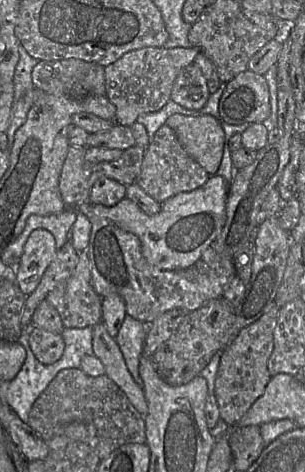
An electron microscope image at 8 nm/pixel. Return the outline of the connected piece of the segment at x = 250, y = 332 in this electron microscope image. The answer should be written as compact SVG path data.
M275 304L258 320L244 327L236 338L223 348L215 378L215 396L220 417L234 426L249 410L252 404L264 393L271 379L268 360L274 347L274 330L279 308Z

